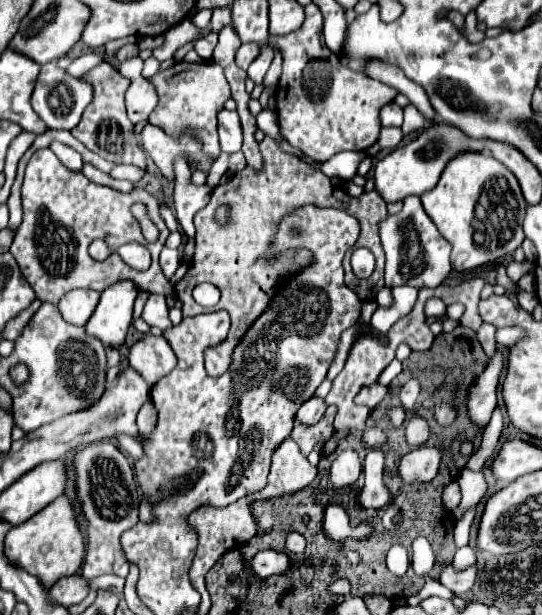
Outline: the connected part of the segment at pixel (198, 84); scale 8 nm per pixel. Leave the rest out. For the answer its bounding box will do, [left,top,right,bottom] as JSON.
[149,62,231,158]

